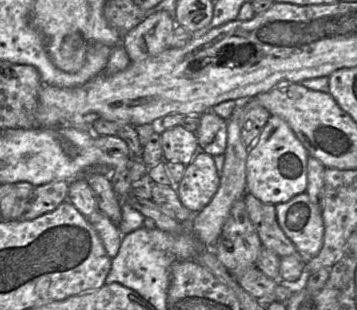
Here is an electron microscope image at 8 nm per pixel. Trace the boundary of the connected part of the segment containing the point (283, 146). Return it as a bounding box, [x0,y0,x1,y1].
[246,115,309,204]

